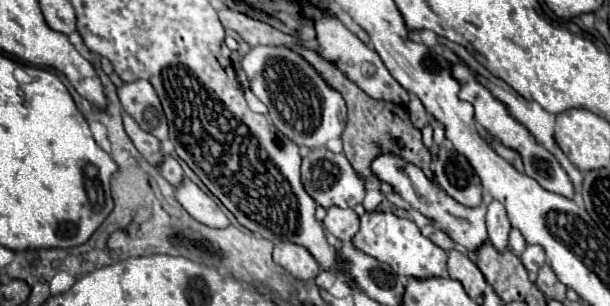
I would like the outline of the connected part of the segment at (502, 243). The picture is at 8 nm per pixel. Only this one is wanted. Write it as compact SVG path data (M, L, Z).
M493 201L487 207L487 233L497 251L507 249L507 235L509 235L509 221L507 221L507 211L499 201Z

